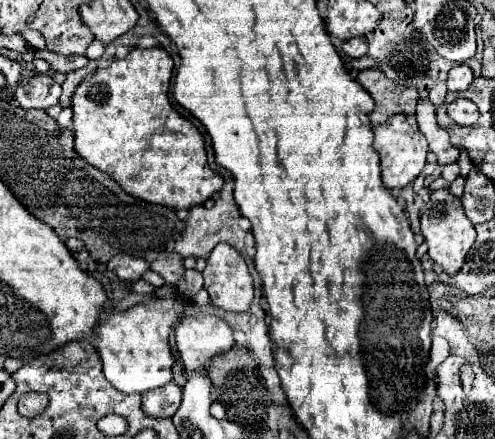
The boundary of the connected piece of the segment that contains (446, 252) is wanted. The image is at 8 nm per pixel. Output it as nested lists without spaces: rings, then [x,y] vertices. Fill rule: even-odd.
[[[436,190],[430,194],[430,200],[424,204],[420,212],[420,226],[422,226],[422,236],[428,244],[428,256],[450,276],[454,276],[470,250],[470,246],[476,240],[476,230],[474,224],[466,218],[462,210],[462,202],[458,196],[454,196],[450,190]]]

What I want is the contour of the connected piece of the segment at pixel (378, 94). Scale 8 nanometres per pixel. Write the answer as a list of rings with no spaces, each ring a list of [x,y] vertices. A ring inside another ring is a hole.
[[[378,68],[362,70],[356,80],[374,98],[376,106],[368,114],[372,126],[384,122],[392,114],[414,114],[416,112],[416,104],[418,104],[416,90],[396,86]]]

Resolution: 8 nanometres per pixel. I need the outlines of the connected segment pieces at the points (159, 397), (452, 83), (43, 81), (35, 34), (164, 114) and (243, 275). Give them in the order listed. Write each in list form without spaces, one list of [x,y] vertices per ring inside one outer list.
[[[168,382],[156,390],[142,394],[142,412],[150,418],[174,416],[182,400],[182,388],[176,382]]]
[[[468,64],[454,66],[454,68],[450,70],[450,74],[448,74],[448,80],[446,80],[448,92],[464,92],[464,90],[470,86],[472,78],[474,78],[474,76],[472,76],[472,70],[470,70]]]
[[[36,74],[32,78],[24,78],[14,88],[18,104],[22,108],[36,108],[36,110],[46,110],[58,104],[60,92],[62,92],[60,84],[56,84],[48,74]]]
[[[24,30],[24,32],[22,32],[22,38],[26,40],[26,44],[28,44],[32,50],[44,50],[44,48],[46,48],[44,36],[42,36],[38,30]]]
[[[134,48],[126,58],[114,58],[104,70],[96,70],[90,78],[78,84],[72,96],[74,110],[74,148],[98,170],[110,174],[128,194],[174,210],[192,208],[206,202],[222,188],[222,176],[212,172],[206,158],[202,132],[170,104],[168,90],[174,62],[164,48]]]
[[[216,244],[202,274],[212,304],[232,312],[246,312],[250,308],[254,298],[252,276],[242,254],[234,246]]]

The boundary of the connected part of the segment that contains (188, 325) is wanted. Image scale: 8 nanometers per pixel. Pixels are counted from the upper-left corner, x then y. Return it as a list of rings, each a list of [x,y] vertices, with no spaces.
[[[192,314],[176,326],[176,348],[184,370],[206,366],[212,356],[226,352],[234,344],[232,328],[218,316]]]

